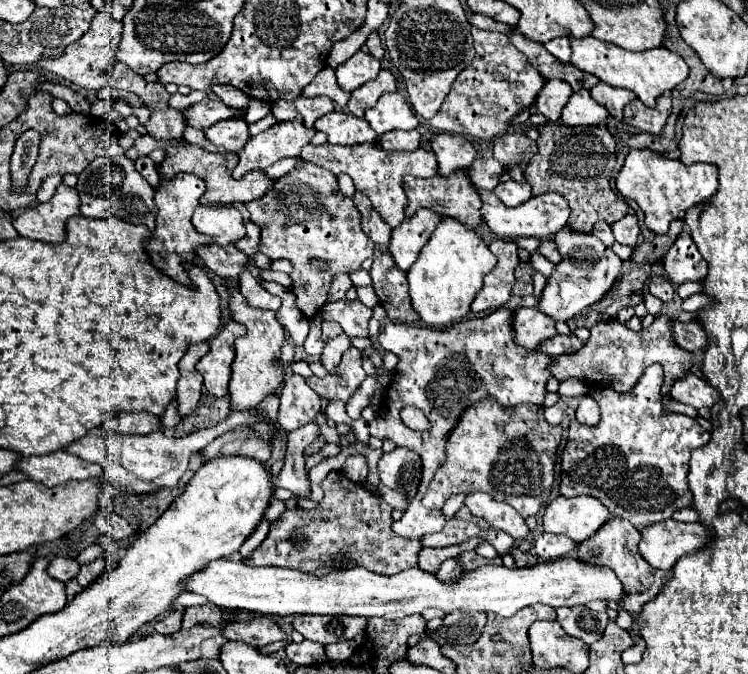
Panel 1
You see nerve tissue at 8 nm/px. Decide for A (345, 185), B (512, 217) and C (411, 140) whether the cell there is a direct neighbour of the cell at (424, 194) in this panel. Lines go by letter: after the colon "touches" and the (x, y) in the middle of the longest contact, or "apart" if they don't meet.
A: apart
B: touches (481, 205)
C: apart

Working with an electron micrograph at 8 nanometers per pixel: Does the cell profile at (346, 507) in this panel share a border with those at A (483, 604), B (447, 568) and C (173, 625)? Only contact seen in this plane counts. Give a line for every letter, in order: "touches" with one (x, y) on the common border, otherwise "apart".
A: touches (280, 566)
B: apart
C: apart

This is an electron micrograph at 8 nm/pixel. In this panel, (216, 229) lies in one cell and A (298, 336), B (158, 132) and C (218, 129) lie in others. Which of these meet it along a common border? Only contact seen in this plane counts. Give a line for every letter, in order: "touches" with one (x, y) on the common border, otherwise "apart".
A: apart
B: apart
C: apart

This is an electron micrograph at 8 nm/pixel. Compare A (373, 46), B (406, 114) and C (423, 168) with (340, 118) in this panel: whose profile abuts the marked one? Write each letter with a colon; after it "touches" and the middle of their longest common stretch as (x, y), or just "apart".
A: apart
B: touches (371, 126)
C: touches (351, 144)

